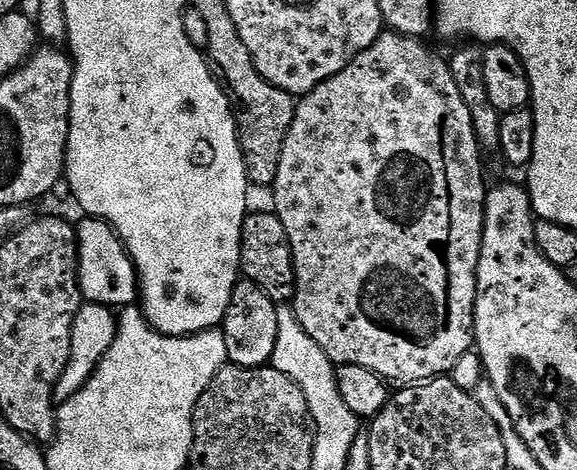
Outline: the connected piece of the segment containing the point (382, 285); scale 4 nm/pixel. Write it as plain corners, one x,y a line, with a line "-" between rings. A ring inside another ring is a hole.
391,31
381,32
377,41
362,51
338,75
326,79
314,91
304,94
296,102
296,114
290,123
274,192
274,212
282,227
286,227
292,248
292,266
296,272
296,296
290,304
298,323
326,351
332,364
339,367
353,365
374,371
389,383
407,387
413,383
430,381
434,377
451,374
454,363
473,348
474,307
476,306
476,272
484,242
484,204
489,186
484,185
484,165
480,162
482,150
474,135
474,119
470,107
454,83
448,61
424,46
418,37
407,37

